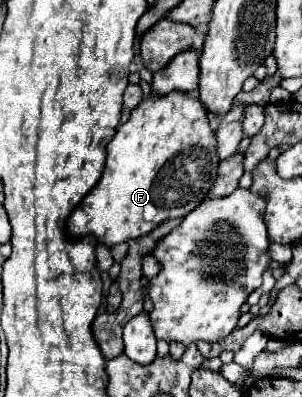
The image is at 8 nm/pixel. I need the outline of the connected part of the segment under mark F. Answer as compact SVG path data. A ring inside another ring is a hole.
M189 49L179 53L159 75L161 79L153 79L151 93L159 97L143 99L133 111L127 123L117 127L115 137L107 145L107 163L99 183L89 191L89 195L73 209L69 221L65 225L65 233L69 237L95 237L105 247L113 247L117 243L127 243L129 239L143 237L151 233L157 225L167 219L177 219L189 215L211 189L217 177L217 153L215 153L215 137L209 123L209 117L199 99L193 99L191 91L197 89L197 51Z

